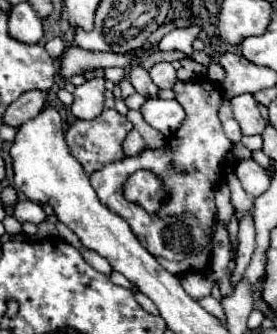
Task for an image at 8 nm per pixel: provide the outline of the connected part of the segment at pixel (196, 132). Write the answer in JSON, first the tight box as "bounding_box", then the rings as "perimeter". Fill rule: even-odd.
{"bounding_box":[91,80,231,274],"perimeter":[[[177,80],[173,86],[175,100],[185,108],[185,124],[169,138],[167,150],[145,149],[139,156],[125,158],[121,162],[107,164],[105,168],[91,174],[91,186],[95,188],[99,200],[131,222],[133,218],[133,234],[137,240],[159,260],[159,264],[171,272],[171,274],[185,274],[185,272],[201,272],[209,264],[211,256],[211,220],[217,212],[213,190],[221,180],[221,160],[227,150],[231,150],[231,140],[225,136],[223,126],[217,118],[219,102],[221,102],[221,90],[209,82],[209,80],[189,80],[181,82]],[[175,162],[177,168],[169,168],[169,164]],[[149,168],[153,170],[165,184],[165,190],[169,192],[167,202],[161,206],[157,214],[147,214],[141,206],[127,202],[123,198],[123,182],[125,178],[139,170]]]}

